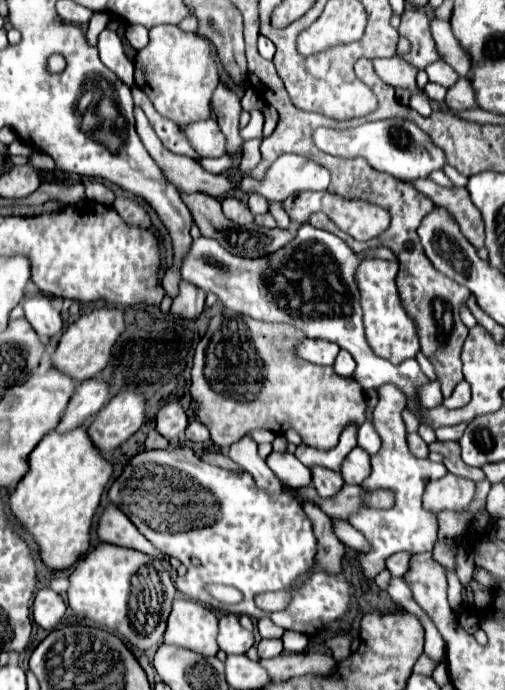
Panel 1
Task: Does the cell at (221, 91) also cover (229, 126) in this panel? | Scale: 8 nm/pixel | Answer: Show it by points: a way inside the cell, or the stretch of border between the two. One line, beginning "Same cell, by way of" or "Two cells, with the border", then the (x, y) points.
Same cell, by way of (229, 109)

